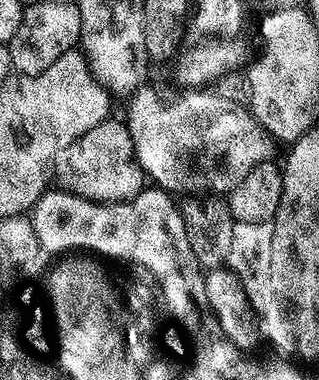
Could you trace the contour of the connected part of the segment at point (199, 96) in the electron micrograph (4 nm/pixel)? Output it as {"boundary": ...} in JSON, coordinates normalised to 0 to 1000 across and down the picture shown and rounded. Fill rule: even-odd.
{"boundary":[[[464,216],[448,232],[429,232],[398,266],[395,329],[414,366],[414,405],[455,466],[486,492],[564,521],[592,511],[712,511],[746,489],[746,479],[759,479],[759,468],[771,468],[771,458],[784,458],[784,447],[796,447],[796,437],[856,418],[853,363],[793,313],[787,292],[762,271],[690,258],[665,237],[577,239],[589,242],[486,232],[476,216]]]}

